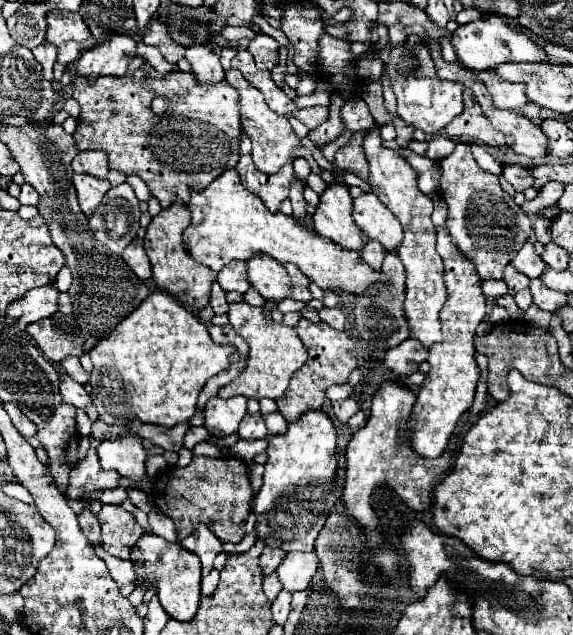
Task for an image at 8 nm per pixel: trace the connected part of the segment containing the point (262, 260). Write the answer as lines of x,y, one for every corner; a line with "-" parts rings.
254,255
246,261
246,267
250,285
260,291
266,301
282,301
288,297
290,279
278,261
270,259
268,255

